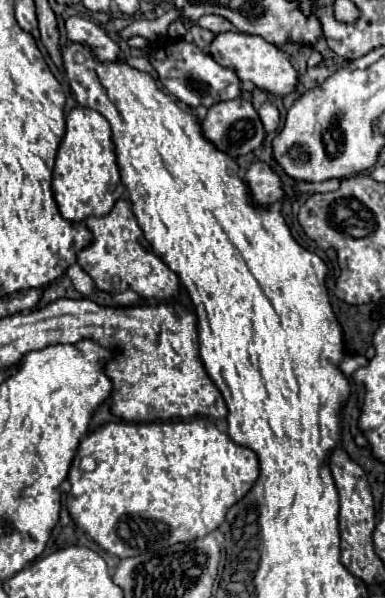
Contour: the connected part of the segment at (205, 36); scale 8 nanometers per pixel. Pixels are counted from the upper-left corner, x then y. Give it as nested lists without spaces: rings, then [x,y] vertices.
[[[190,24],[188,28],[188,38],[202,50],[208,50],[208,44],[212,42],[214,34],[210,30],[204,30],[204,28],[198,28],[198,24]]]

